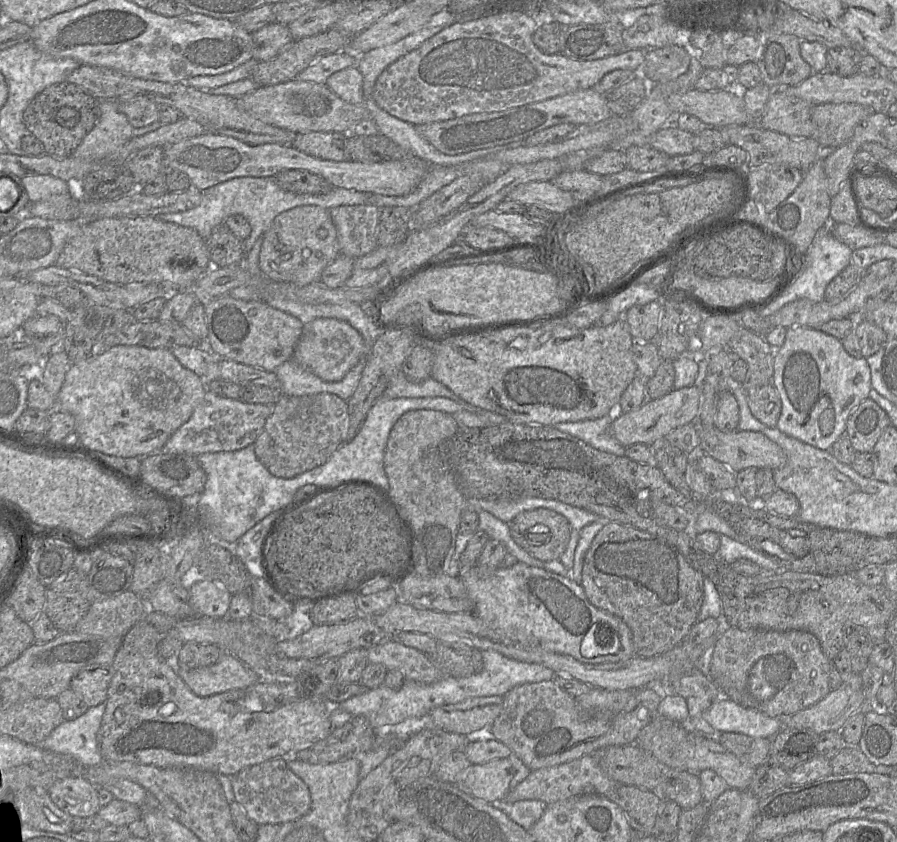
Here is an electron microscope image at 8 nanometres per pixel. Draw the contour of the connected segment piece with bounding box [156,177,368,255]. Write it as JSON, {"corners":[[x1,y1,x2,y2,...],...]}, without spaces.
{"corners":[[239,177,204,190,203,199,197,207,185,211,160,214,156,217,165,222,191,228,206,239,214,229,224,225,227,217,242,215,251,226,249,237,242,241,247,255,258,238,268,231,279,214,301,206,318,206,330,210,338,206,366,205,367,194,336,187,326,194,295,194,282,189,278,184,277,177]]}

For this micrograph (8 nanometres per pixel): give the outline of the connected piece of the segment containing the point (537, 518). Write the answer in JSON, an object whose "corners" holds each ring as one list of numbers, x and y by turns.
{"corners":[[546,508,521,512,509,526,513,540,541,561,558,560,568,545,572,530,563,515]]}

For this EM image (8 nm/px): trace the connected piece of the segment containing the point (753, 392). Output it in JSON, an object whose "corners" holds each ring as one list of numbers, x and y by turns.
{"corners":[[768,384,745,391,753,416,768,427,777,427,782,402,776,388,772,384]]}

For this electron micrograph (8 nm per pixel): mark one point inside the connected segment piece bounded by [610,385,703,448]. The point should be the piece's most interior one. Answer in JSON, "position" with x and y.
{"position":[656,418]}

